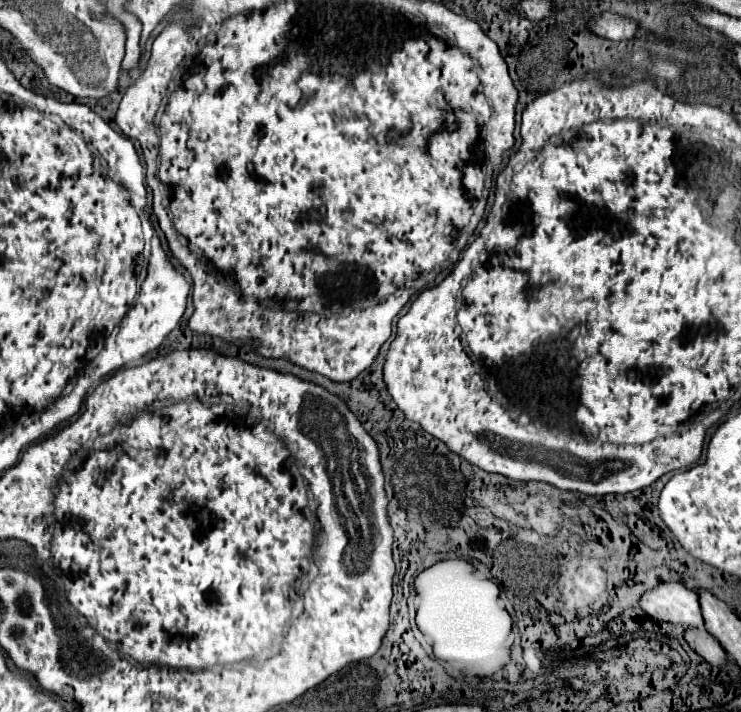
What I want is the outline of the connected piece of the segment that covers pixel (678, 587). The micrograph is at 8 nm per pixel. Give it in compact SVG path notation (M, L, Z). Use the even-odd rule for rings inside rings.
M670 581L670 583L660 583L654 589L646 591L640 599L638 599L638 607L650 615L656 621L668 621L674 625L682 625L682 627L702 627L702 615L700 615L700 603L698 603L698 595L696 591L690 591L684 587L684 583L680 581Z

